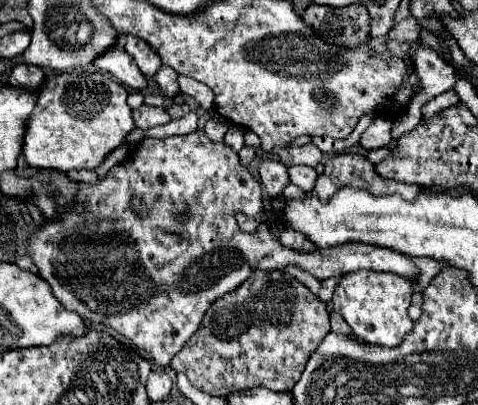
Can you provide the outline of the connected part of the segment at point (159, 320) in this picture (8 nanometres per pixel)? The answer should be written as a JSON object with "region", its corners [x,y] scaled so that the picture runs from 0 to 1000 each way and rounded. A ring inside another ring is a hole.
{"region":[[[423,319],[397,328],[397,333],[372,333],[372,338],[347,338],[347,343],[301,343],[280,373],[272,373],[268,383],[268,398],[238,412],[222,442],[197,452],[197,457],[180,457],[172,452],[167,457],[167,506],[159,511],[159,526],[130,526],[130,546],[126,551],[109,551],[100,546],[88,565],[75,565],[75,575],[67,580],[67,590],[54,600],[71,649],[79,654],[84,664],[84,679],[88,689],[96,689],[96,699],[105,704],[109,723],[117,728],[117,738],[142,763],[142,768],[155,768],[163,773],[176,793],[192,798],[192,802],[218,802],[222,812],[234,812],[243,822],[255,822],[264,827],[285,857],[310,867],[318,877],[318,886],[331,896],[331,901],[351,901],[356,886],[385,857],[385,847],[397,837],[397,827],[414,812],[414,802],[423,798],[423,783],[431,773],[431,763],[439,758],[439,748],[448,748],[448,738],[464,733],[469,723],[477,719],[490,719],[506,694],[515,694],[523,684],[527,669],[573,669],[573,664],[590,664],[607,649],[623,654],[628,664],[653,674],[661,689],[686,689],[686,684],[711,684],[720,674],[732,674],[732,669],[749,669],[749,664],[774,664],[774,669],[816,669],[816,674],[833,674],[837,684],[854,689],[858,699],[866,699],[874,684],[879,684],[879,669],[874,659],[866,654],[866,644],[858,644],[849,630],[833,625],[833,620],[816,620],[816,615],[799,615],[799,610],[774,610],[774,605],[762,605],[762,600],[728,600],[724,610],[690,610],[682,620],[657,620],[649,630],[623,630],[619,620],[607,620],[603,610],[590,610],[590,600],[573,585],[573,575],[561,565],[561,560],[544,560],[536,580],[523,580],[523,575],[506,575],[498,565],[498,551],[490,541],[490,526],[506,521],[515,526],[519,536],[536,536],[548,516],[552,516],[552,501],[548,501],[548,457],[540,452],[540,442],[527,437],[527,427],[502,402],[498,393],[498,378],[485,373],[477,358],[469,353],[448,353],[431,338],[431,328]],[[276,516],[297,516],[301,521],[301,536],[289,541]],[[397,516],[402,521],[402,541],[389,546],[389,551],[377,551],[377,531]],[[188,521],[197,526],[201,541],[192,541]],[[167,546],[180,546],[180,556],[167,556]]]}

